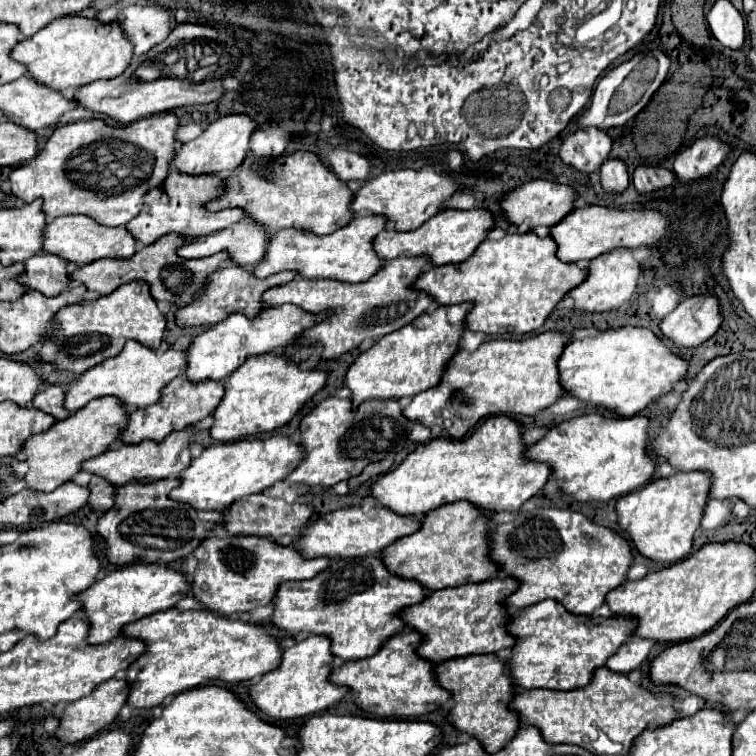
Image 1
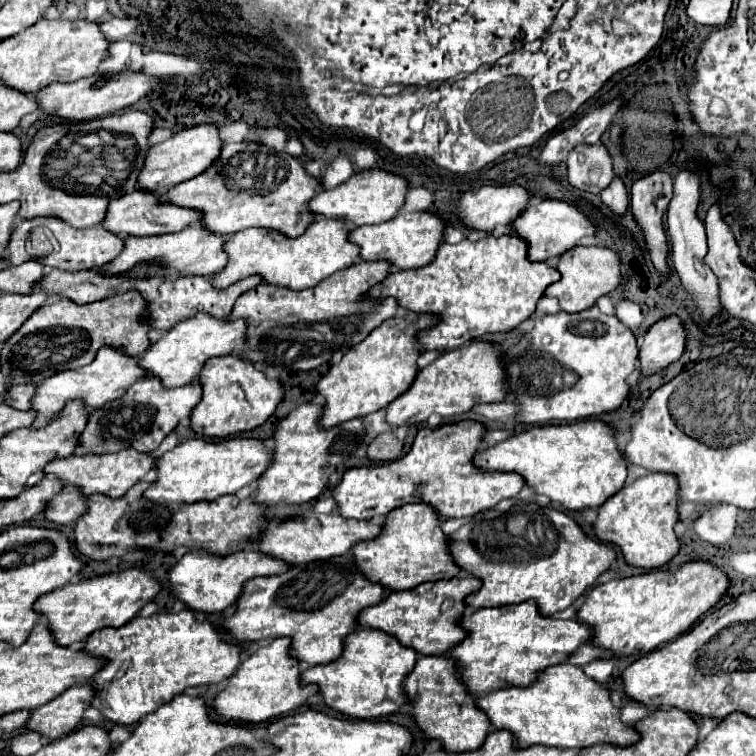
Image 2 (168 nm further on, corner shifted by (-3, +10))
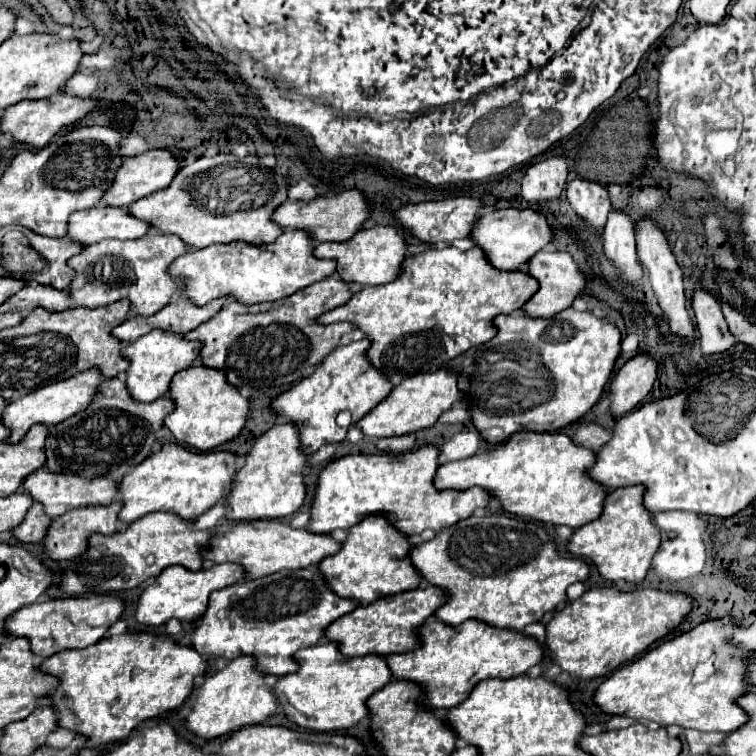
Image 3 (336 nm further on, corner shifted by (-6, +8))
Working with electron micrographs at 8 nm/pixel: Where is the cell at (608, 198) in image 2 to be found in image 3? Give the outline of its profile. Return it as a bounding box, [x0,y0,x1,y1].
[603,209,643,285]

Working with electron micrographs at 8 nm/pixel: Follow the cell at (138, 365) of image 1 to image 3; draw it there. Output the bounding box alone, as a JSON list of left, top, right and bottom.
[3,367,103,443]

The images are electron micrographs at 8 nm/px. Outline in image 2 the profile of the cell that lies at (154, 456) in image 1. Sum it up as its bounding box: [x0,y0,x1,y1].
[44,449,154,497]

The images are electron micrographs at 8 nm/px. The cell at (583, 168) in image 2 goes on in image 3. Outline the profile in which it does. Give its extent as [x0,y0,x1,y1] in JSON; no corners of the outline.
[567,179,611,231]

